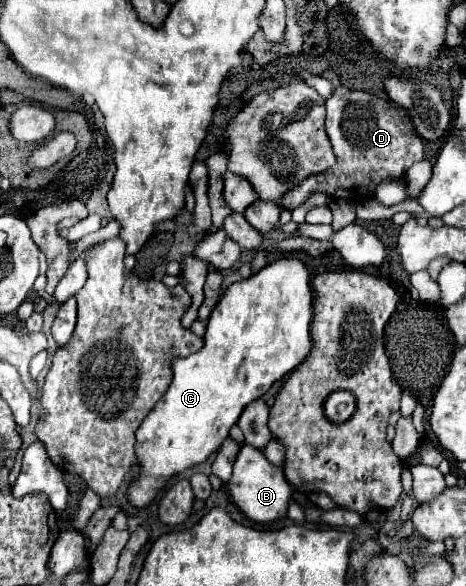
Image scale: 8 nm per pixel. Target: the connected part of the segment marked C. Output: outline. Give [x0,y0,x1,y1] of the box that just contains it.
[127,258,313,508]

